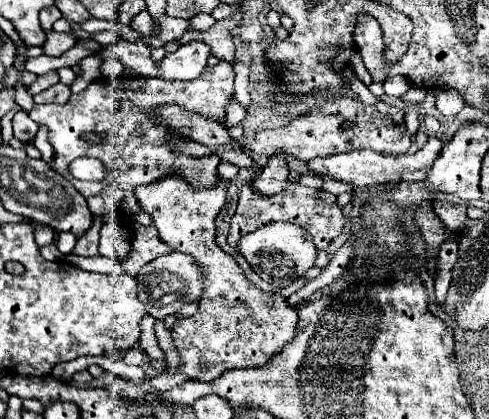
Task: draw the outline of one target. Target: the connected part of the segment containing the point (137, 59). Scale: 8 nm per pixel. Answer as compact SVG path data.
M121 40L121 42L105 48L99 54L103 56L103 60L107 60L109 56L117 56L123 62L123 66L133 68L139 76L156 77L158 74L157 64L151 57L151 48L147 48L143 42Z

